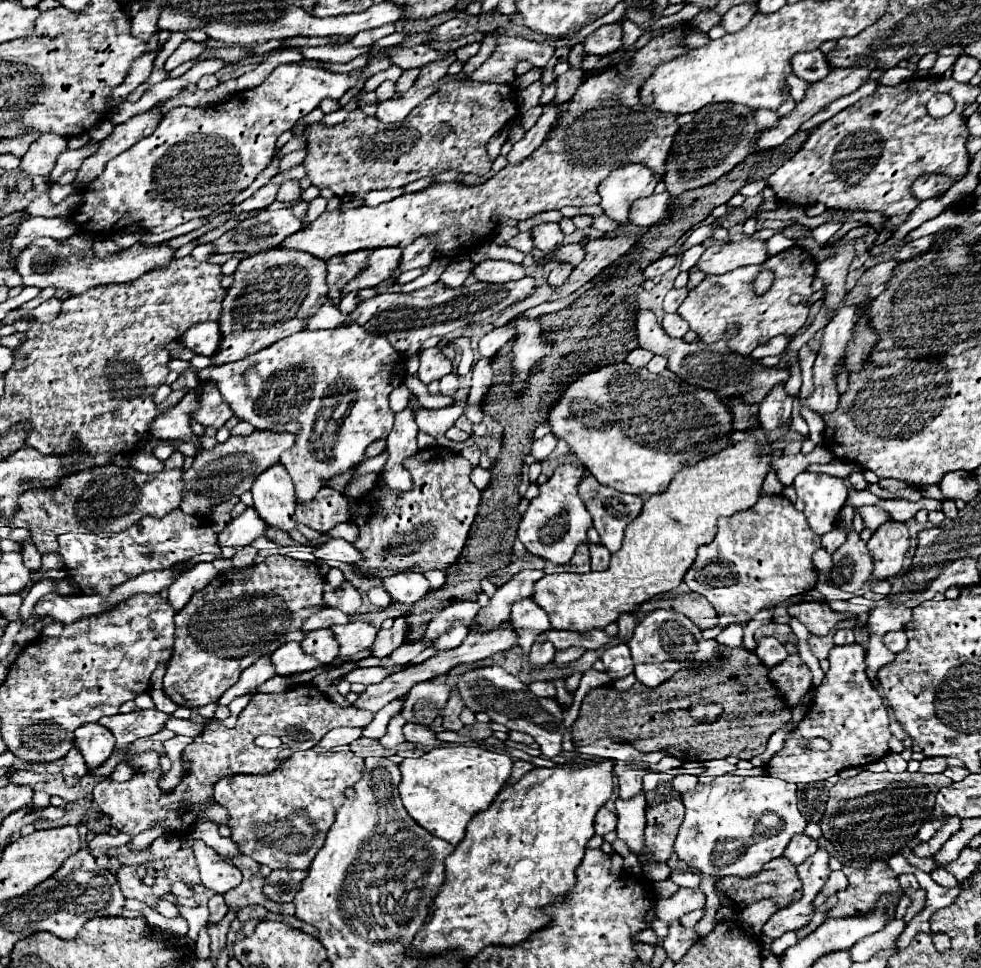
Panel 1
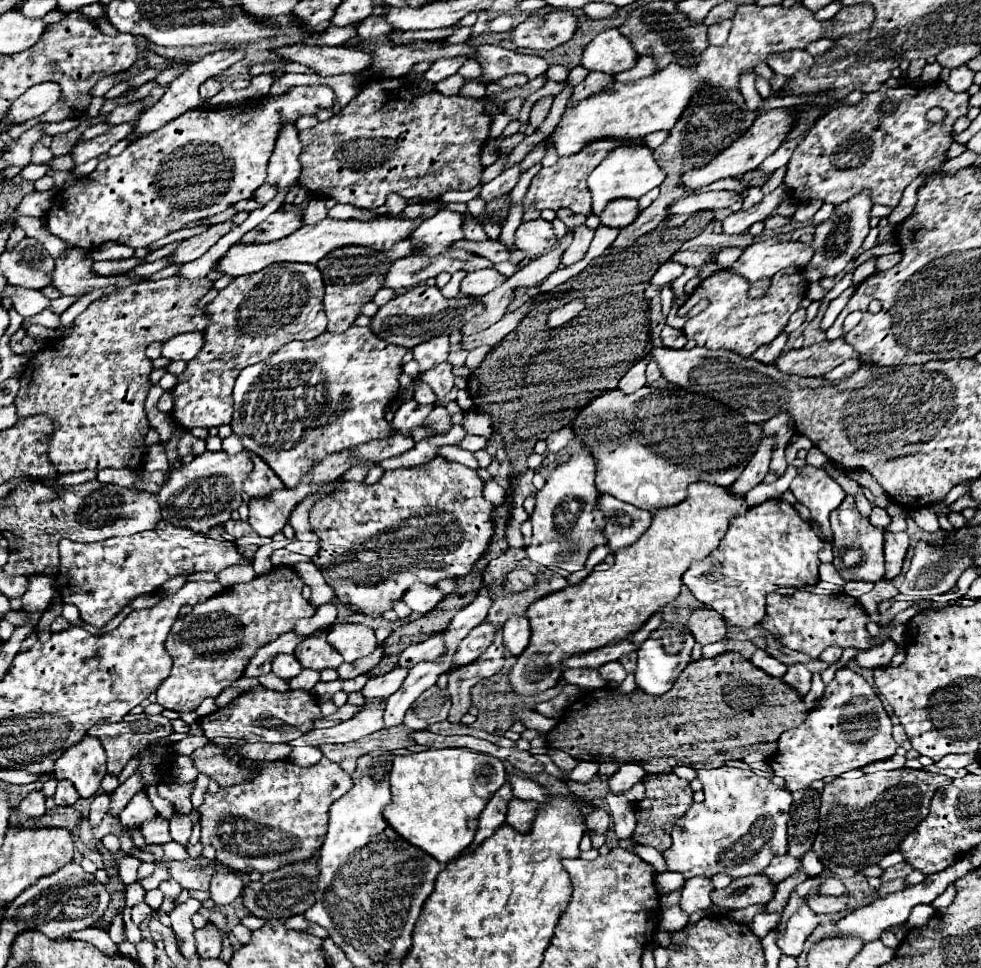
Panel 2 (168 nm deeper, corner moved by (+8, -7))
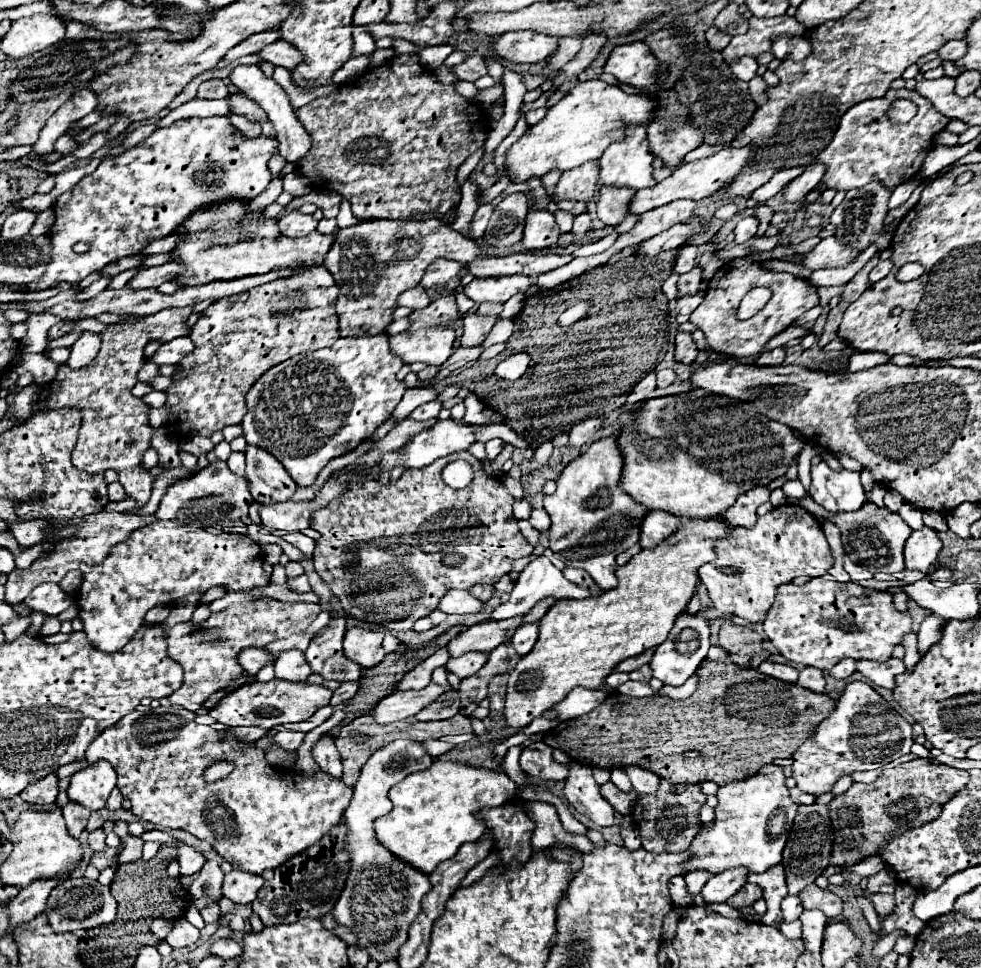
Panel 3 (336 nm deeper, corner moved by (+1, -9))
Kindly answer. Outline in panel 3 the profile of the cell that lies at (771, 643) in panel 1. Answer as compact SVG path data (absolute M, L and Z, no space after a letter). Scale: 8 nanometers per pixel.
M764 660L758 670L762 674L772 676L772 678L782 680L782 682L792 682L794 684L798 680L798 668L792 668L792 666L786 666L786 664L774 664L774 662Z

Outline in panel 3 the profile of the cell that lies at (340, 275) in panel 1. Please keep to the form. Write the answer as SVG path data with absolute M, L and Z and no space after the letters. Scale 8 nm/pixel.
M444 218L428 220L364 220L356 226L338 230L334 236L334 246L328 250L324 266L334 276L340 296L336 300L336 314L340 318L340 336L360 336L360 334L384 334L388 324L394 322L392 314L398 308L396 300L402 292L416 288L426 272L428 264L436 258L452 258L456 262L468 264L480 254L474 240L452 230Z

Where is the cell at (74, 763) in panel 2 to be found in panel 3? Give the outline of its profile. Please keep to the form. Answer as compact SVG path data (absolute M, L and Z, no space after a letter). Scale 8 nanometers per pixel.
M102 760L72 776L68 798L70 802L78 802L88 810L100 810L104 808L114 788L116 788L116 772Z

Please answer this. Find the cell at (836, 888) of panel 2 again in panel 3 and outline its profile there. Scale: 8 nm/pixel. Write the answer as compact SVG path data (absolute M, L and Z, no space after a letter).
M864 892L864 896L874 904L876 912L884 918L886 914L892 914L894 912L894 896L890 894L868 894Z

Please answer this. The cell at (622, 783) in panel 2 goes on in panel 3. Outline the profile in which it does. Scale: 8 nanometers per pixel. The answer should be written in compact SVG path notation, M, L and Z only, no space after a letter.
M626 766L624 772L628 774L630 782L632 782L632 788L638 792L638 794L654 794L658 790L658 784L660 784L660 778L650 772L650 770L644 770L640 766Z

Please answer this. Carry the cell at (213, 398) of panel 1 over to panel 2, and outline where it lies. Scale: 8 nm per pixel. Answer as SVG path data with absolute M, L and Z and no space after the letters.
M301 262L271 264L259 272L253 272L251 276L233 278L229 286L225 286L217 294L217 298L205 306L205 312L209 314L211 324L203 332L205 334L203 350L199 352L199 356L187 362L187 370L193 370L193 372L185 372L183 376L179 376L179 384L173 388L173 396L175 396L173 418L185 430L191 430L195 426L213 428L213 426L229 424L233 414L231 390L239 372L245 366L251 366L255 362L269 358L273 352L277 352L281 346L285 346L291 340L311 340L323 334L327 326L327 318L323 312L321 272L317 266L301 264Z

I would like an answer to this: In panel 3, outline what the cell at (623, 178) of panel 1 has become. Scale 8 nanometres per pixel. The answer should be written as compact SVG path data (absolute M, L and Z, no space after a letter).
M630 126L624 130L626 138L614 142L598 158L600 182L614 186L628 186L634 190L650 188L656 184L652 178L652 154L648 150L646 128Z

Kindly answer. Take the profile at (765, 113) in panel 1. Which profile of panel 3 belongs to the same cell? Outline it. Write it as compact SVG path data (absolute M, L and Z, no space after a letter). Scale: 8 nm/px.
M738 58L738 62L726 62L730 68L732 68L732 74L738 78L738 80L752 80L756 76L756 68L758 68L758 62L754 58Z

